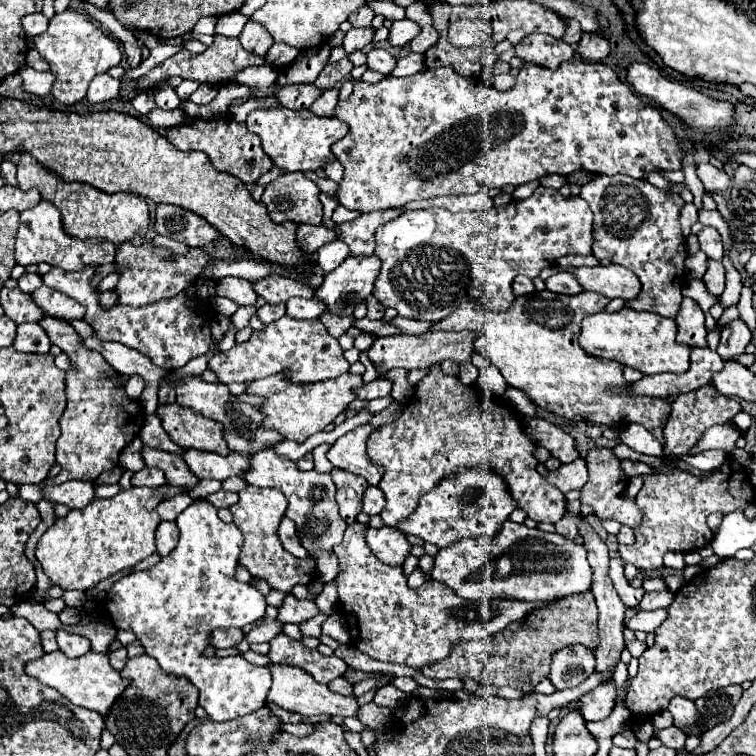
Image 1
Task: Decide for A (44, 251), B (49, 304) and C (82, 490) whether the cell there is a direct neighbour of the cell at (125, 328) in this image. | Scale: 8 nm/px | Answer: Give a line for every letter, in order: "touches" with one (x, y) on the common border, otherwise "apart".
A: touches (76, 270)
B: touches (68, 296)
C: apart

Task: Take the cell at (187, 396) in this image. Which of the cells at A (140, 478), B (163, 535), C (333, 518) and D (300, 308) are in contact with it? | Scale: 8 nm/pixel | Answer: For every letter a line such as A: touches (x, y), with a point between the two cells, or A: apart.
A: apart
B: apart
C: touches (262, 449)
D: apart

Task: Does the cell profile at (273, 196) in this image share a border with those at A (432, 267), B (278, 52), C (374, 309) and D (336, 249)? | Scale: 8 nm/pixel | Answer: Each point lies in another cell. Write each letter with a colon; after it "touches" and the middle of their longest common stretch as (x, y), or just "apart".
A: apart
B: apart
C: apart
D: apart

